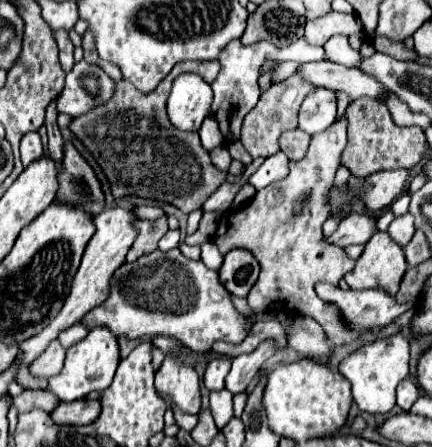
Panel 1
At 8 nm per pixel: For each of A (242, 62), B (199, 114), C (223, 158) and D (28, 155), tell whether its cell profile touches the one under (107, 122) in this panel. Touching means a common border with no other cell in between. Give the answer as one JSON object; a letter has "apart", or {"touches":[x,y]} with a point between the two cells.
{"A":{"touches":[218,72]},"B":{"touches":[168,96]},"C":{"touches":[215,165]},"D":"apart"}

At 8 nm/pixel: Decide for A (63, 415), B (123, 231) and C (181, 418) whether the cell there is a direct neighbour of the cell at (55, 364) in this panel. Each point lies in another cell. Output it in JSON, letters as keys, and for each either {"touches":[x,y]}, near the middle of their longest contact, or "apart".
{"A":"apart","B":{"touches":[36,358]},"C":"apart"}

